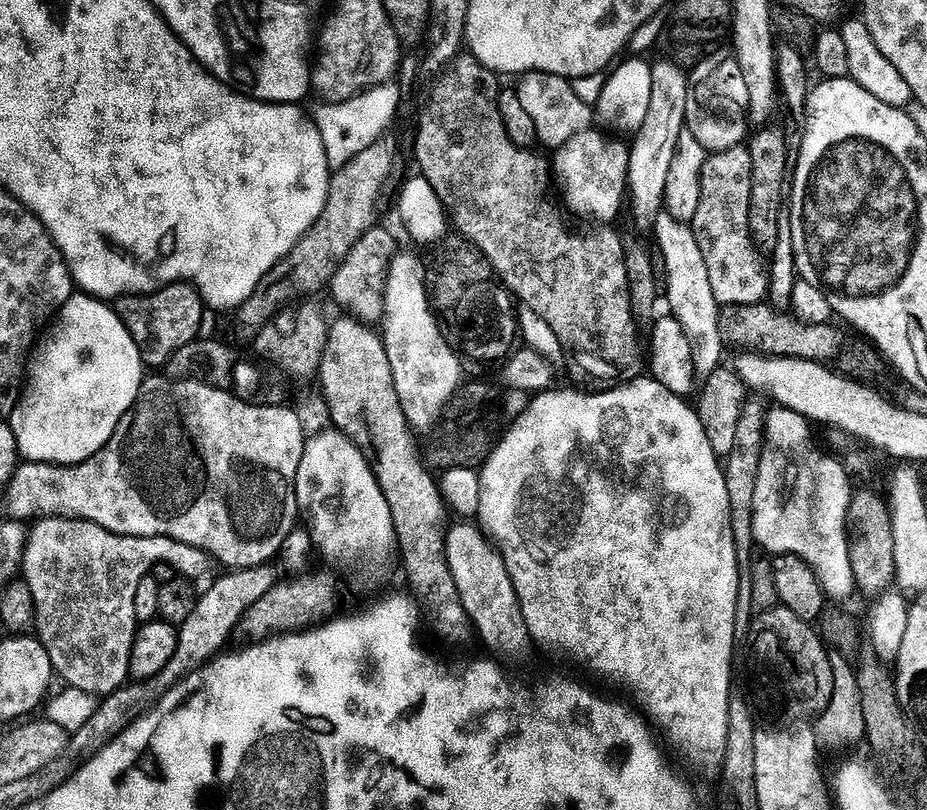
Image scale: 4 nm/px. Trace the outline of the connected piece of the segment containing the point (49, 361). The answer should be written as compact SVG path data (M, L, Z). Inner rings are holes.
M87 294L72 295L31 349L20 402L10 414L17 453L30 464L67 466L94 458L107 446L124 415L132 409L126 392L141 392L145 387L144 372L144 359L115 307Z

